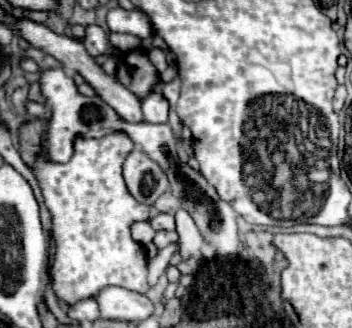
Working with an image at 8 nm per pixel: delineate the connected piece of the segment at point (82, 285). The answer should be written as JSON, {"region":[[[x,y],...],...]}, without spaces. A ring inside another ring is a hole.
{"region":[[[110,134],[104,138],[76,138],[74,154],[66,164],[50,164],[42,158],[36,160],[34,176],[40,182],[46,206],[52,214],[52,234],[56,240],[56,256],[52,266],[54,290],[60,302],[78,302],[92,298],[104,286],[122,286],[132,292],[146,294],[148,290],[148,262],[144,246],[130,236],[130,224],[150,218],[150,206],[140,204],[126,188],[122,178],[122,162],[134,150],[134,142],[126,134]]]}

